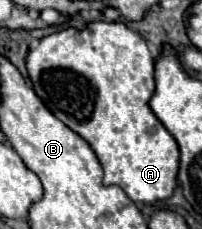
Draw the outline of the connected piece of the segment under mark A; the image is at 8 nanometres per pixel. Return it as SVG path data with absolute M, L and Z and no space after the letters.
M90 22L86 28L64 28L60 32L54 32L50 36L44 36L40 38L38 46L28 50L28 56L26 56L26 70L28 70L28 78L32 80L32 86L34 86L34 92L38 94L38 98L46 104L46 108L56 116L60 118L70 130L74 130L76 134L80 134L90 146L92 150L96 152L102 168L104 168L104 184L110 186L110 184L116 184L120 186L126 196L132 200L132 202L142 202L142 204L150 204L150 202L156 202L156 200L164 200L164 198L170 198L174 188L176 188L176 174L178 174L178 144L176 140L172 138L172 134L164 128L164 124L154 116L154 112L150 110L148 106L148 100L152 98L154 94L154 58L148 54L148 46L146 42L142 40L142 36L134 30L130 30L126 24L122 22Z

